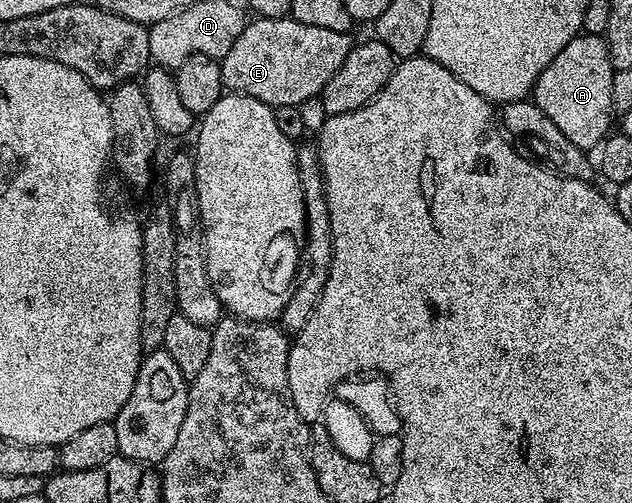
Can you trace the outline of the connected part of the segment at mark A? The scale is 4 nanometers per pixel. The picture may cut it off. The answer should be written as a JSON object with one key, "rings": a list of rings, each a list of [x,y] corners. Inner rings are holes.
{"rings":[[[600,34],[577,35],[543,68],[539,80],[533,86],[531,101],[579,148],[589,152],[600,147],[615,126],[613,104],[613,75],[609,46]]]}

